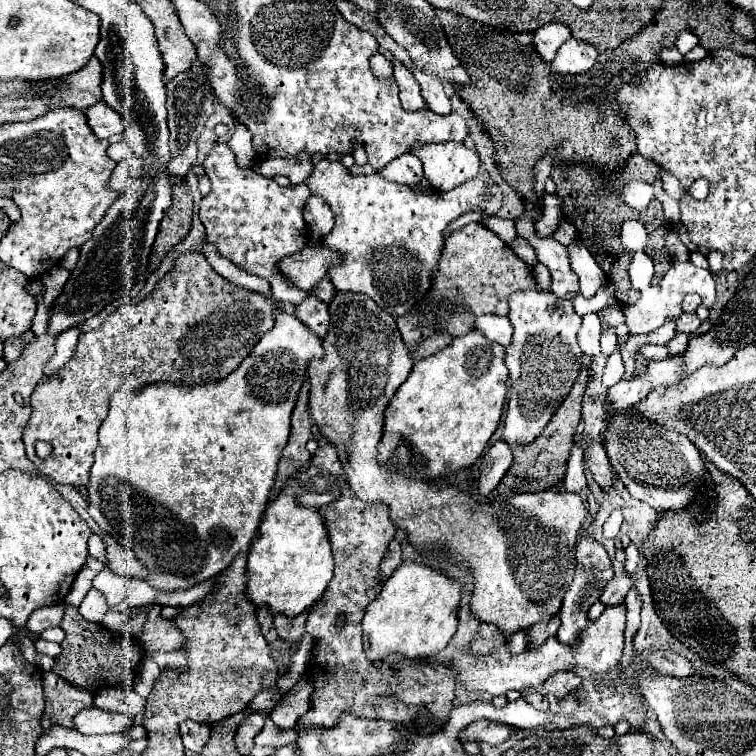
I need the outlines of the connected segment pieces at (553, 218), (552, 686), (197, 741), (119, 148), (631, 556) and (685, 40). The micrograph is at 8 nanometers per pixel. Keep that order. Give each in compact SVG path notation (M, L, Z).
M547 194L543 200L543 206L539 208L539 216L535 220L535 230L539 236L551 238L559 220L561 220L561 210L563 210L563 200L557 194Z
M557 672L553 678L549 678L543 684L545 692L551 692L553 696L557 696L559 700L565 698L567 694L571 694L573 690L577 690L581 686L581 678L575 672Z
M183 720L181 722L181 738L183 746L191 752L201 752L203 746L210 739L211 728L207 724L193 722L193 720Z
M125 142L111 144L111 146L109 146L109 158L111 158L113 162L121 162L121 160L131 158L131 156L133 156L133 152L131 152L131 148L129 148Z
M629 544L627 550L625 550L625 566L623 568L633 574L635 568L637 568L637 564L639 564L639 550L637 550L637 546Z
M681 32L681 34L677 36L677 42L675 42L675 46L677 46L677 50L679 50L681 54L687 54L687 52L693 50L697 44L699 44L699 38L697 38L693 32Z

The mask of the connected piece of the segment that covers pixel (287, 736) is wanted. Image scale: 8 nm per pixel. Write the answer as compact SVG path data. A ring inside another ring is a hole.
M271 718L265 720L265 726L263 730L257 734L255 738L255 746L285 746L285 744L291 744L291 740L297 738L297 732L295 730L281 730L279 726L275 726L275 722Z

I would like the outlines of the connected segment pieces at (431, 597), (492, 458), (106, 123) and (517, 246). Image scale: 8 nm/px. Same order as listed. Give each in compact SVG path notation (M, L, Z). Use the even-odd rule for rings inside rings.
M401 564L393 576L383 582L379 596L365 610L363 634L369 646L369 652L365 652L369 662L379 668L393 652L399 652L407 660L433 658L449 644L457 630L459 592L459 582L453 582L445 574L427 568L425 564Z
M503 440L495 442L487 450L487 454L481 460L481 476L479 476L479 492L483 498L487 498L501 482L501 478L511 466L511 460L513 460L511 446L507 446Z
M97 102L97 104L89 106L85 110L85 116L87 116L89 128L95 132L97 138L109 138L109 136L121 134L125 130L119 112L113 112L111 108L107 108L105 102Z
M515 238L515 242L511 242L511 248L513 248L513 252L515 252L519 258L523 258L529 266L535 264L535 252L533 252L533 248L529 246L527 240Z

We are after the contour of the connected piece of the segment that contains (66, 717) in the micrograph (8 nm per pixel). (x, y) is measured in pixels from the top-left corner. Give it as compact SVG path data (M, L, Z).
M45 672L43 674L45 686L45 714L51 714L53 724L63 724L73 728L73 716L83 708L93 704L93 694L81 688L71 686L65 680L59 680L57 674Z

